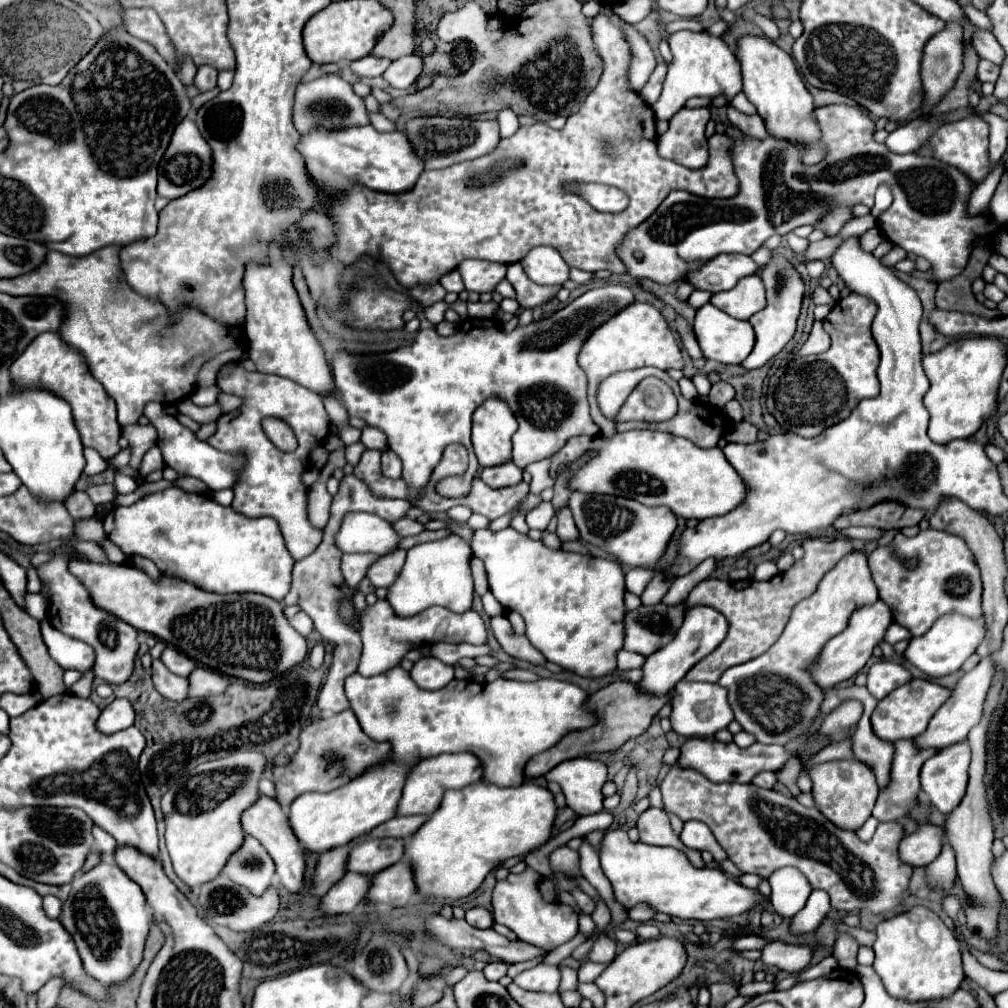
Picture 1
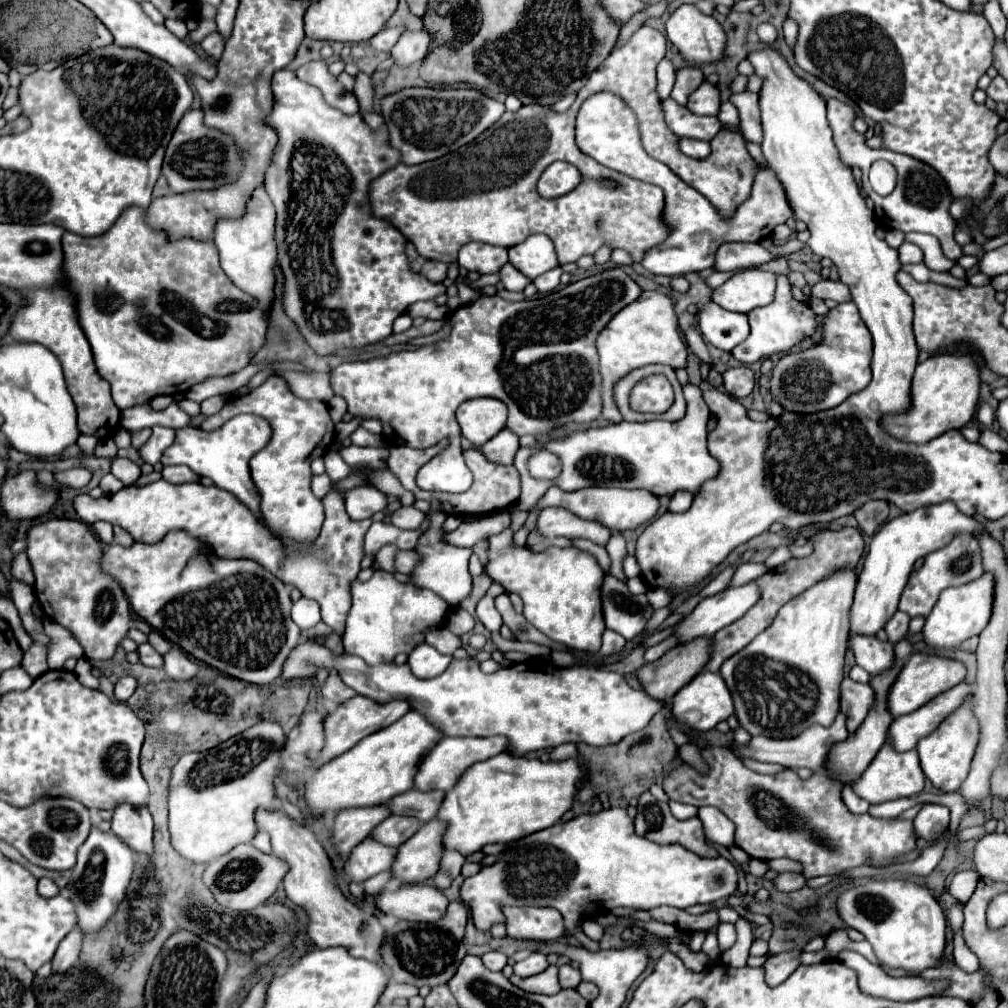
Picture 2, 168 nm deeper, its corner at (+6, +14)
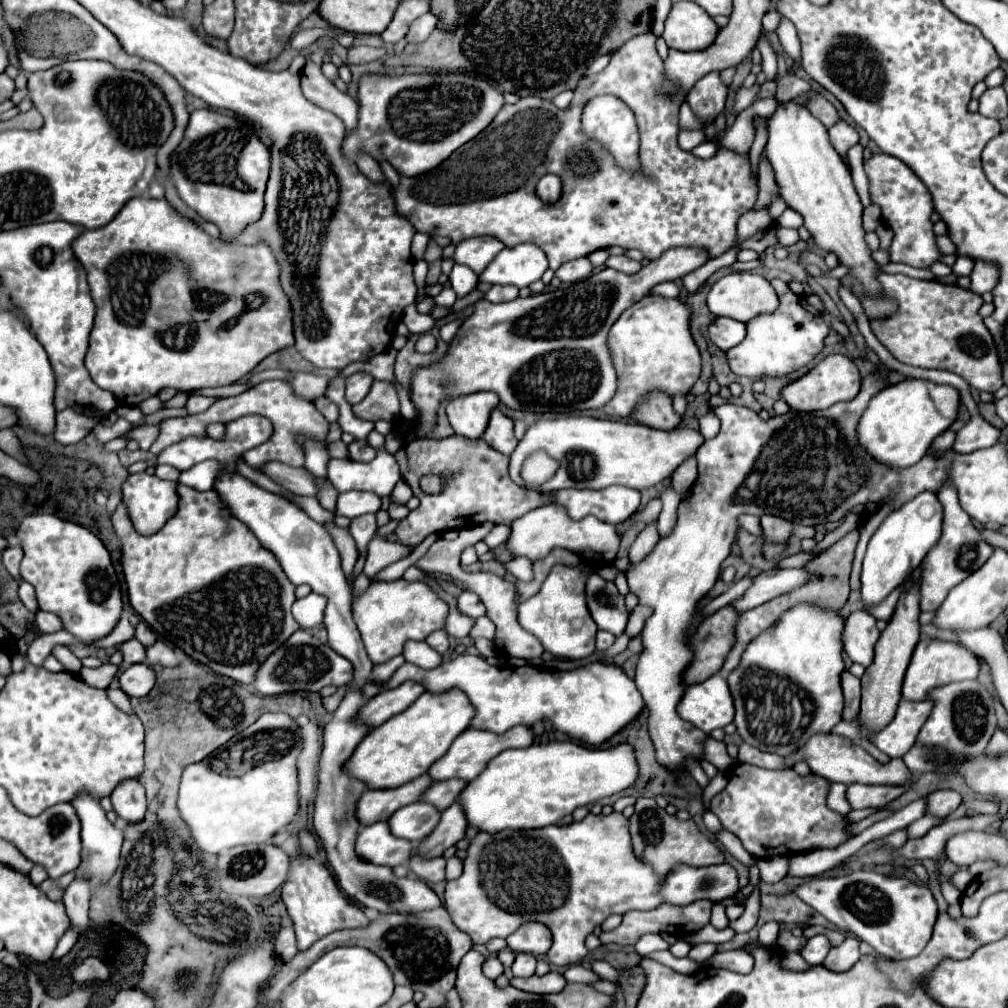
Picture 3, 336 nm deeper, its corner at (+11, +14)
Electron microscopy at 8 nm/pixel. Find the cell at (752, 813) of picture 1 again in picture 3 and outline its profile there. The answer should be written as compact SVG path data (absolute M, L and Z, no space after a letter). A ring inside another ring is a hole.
M738 764L728 772L728 786L712 798L710 810L756 858L836 848L846 842L850 834L844 830L848 826L844 816L826 806L828 788L830 782L826 778L814 774L800 776L792 768L766 770L752 764Z

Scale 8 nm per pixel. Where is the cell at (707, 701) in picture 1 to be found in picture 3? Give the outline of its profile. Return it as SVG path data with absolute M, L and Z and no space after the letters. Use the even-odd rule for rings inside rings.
M720 674L688 686L678 704L678 714L702 732L710 734L734 720L734 704L726 680Z

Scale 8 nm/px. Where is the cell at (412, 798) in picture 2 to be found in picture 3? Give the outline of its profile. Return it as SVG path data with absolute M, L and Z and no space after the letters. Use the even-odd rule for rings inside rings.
M452 778L452 780L444 780L444 782L434 782L422 796L422 800L426 802L434 802L434 806L438 810L446 810L456 798L458 794L464 790L464 780L460 778Z

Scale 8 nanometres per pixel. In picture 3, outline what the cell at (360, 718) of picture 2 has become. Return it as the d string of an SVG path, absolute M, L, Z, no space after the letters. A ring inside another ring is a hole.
M408 680L392 690L384 690L378 696L374 696L372 700L368 700L364 704L364 708L360 708L358 720L362 720L370 728L376 728L376 726L384 724L388 718L406 710L424 690L426 688L414 680Z

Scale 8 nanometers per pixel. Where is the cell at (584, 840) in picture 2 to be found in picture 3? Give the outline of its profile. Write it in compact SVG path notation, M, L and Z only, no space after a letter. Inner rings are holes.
M618 812L610 816L588 814L582 822L572 822L570 826L548 826L536 830L502 830L496 834L478 832L466 850L466 860L462 860L462 876L446 882L444 908L448 910L454 926L466 932L474 944L486 944L490 938L508 938L524 922L542 922L550 928L554 944L548 952L548 960L556 966L580 964L588 950L584 940L594 932L610 914L626 914L628 910L652 910L660 902L672 902L686 906L688 902L708 898L720 902L738 892L738 876L730 864L718 864L708 868L678 866L664 884L644 862L632 854L630 832L626 830L626 818Z

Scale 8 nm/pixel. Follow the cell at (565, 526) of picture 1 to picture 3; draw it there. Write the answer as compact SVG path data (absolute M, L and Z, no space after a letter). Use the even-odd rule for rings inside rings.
M548 504L548 506L530 510L528 514L516 518L510 524L510 536L506 540L506 548L514 558L526 556L530 562L536 562L536 560L546 558L554 548L564 548L564 550L570 550L570 552L582 556L586 562L596 564L598 568L608 566L616 560L618 546L620 546L620 536L616 532L614 524L602 522L596 516L572 520L568 516L566 508L560 504Z

